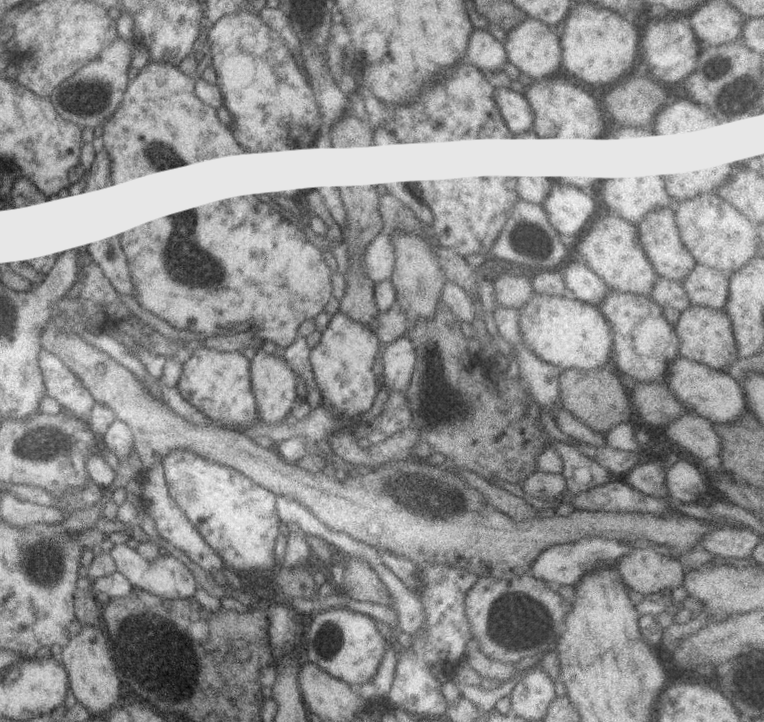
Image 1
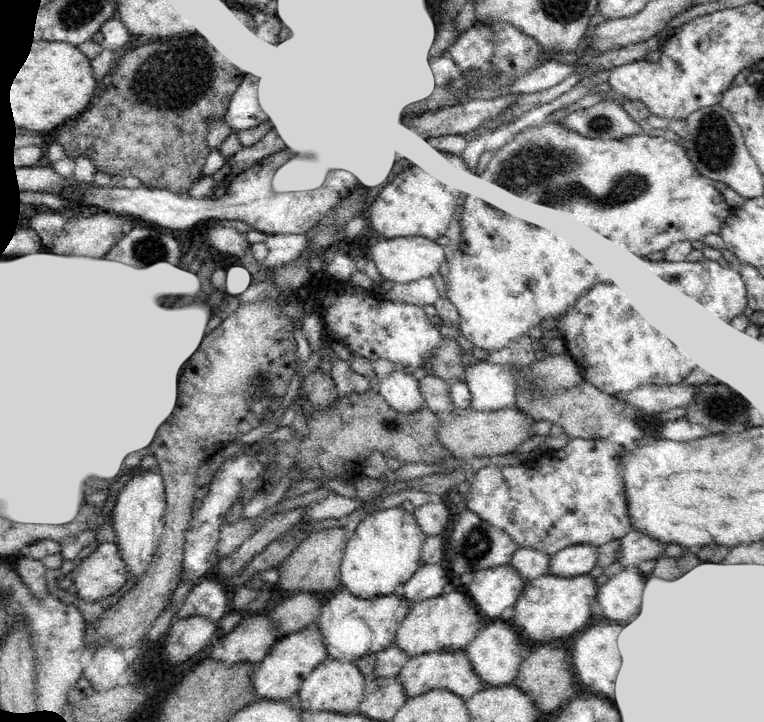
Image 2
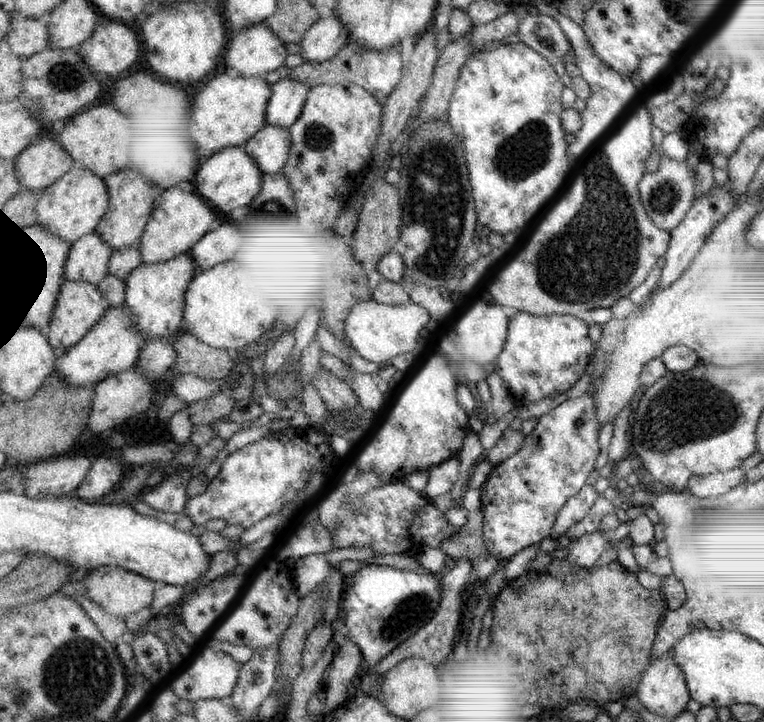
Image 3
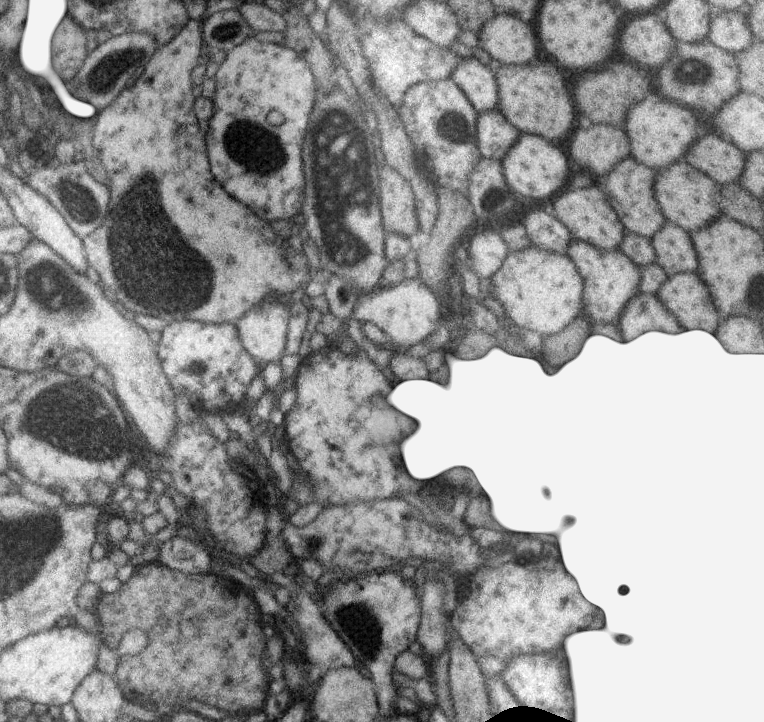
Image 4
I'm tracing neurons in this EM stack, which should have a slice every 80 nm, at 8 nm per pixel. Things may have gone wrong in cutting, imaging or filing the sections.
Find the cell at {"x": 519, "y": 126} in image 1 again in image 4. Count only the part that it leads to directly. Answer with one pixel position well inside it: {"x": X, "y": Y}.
{"x": 479, "y": 83}

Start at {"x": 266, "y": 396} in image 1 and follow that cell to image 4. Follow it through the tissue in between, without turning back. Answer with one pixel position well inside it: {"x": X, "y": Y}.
{"x": 264, "y": 330}

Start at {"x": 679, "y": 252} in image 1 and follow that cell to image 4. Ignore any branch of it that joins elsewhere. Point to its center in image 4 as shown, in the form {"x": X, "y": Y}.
{"x": 629, "y": 187}

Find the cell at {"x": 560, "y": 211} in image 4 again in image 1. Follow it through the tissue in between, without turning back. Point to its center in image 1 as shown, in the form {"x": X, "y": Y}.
{"x": 613, "y": 248}

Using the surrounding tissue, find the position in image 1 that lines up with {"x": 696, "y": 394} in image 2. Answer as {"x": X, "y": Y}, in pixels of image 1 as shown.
{"x": 299, "y": 19}

